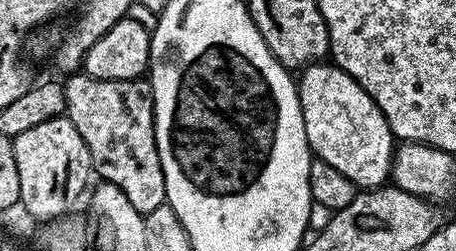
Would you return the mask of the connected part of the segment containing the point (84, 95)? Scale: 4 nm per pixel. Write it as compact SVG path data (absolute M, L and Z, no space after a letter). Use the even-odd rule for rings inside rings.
M75 72L66 79L66 117L81 132L85 148L89 148L92 171L102 181L125 192L129 204L147 215L166 203L165 172L161 172L161 156L155 139L155 101L147 80L97 80Z

